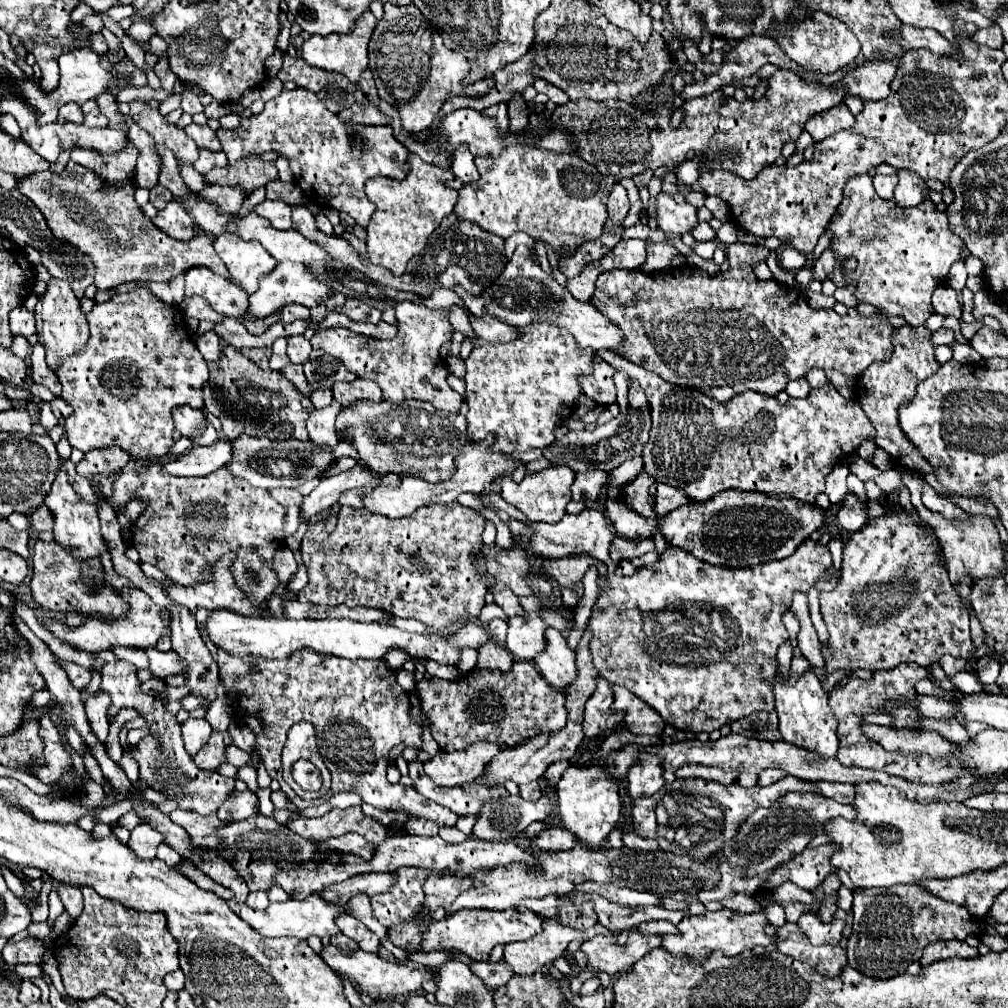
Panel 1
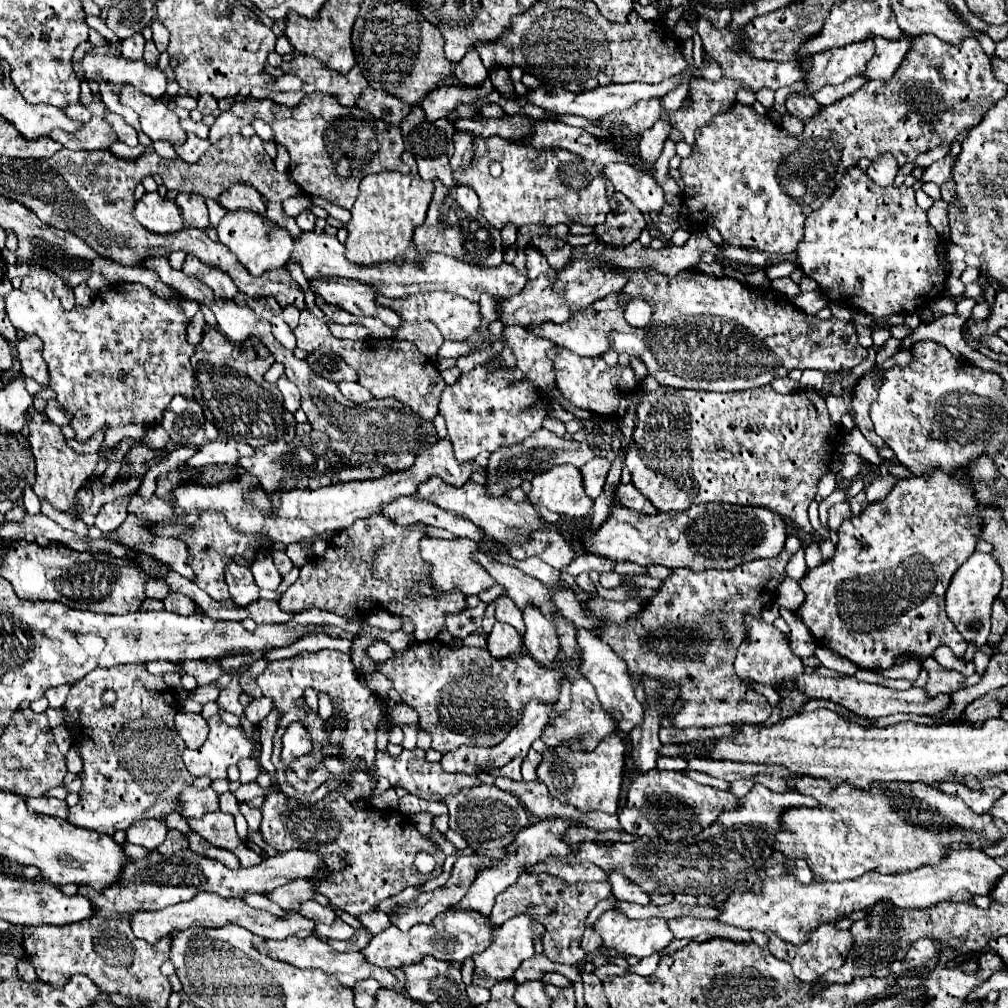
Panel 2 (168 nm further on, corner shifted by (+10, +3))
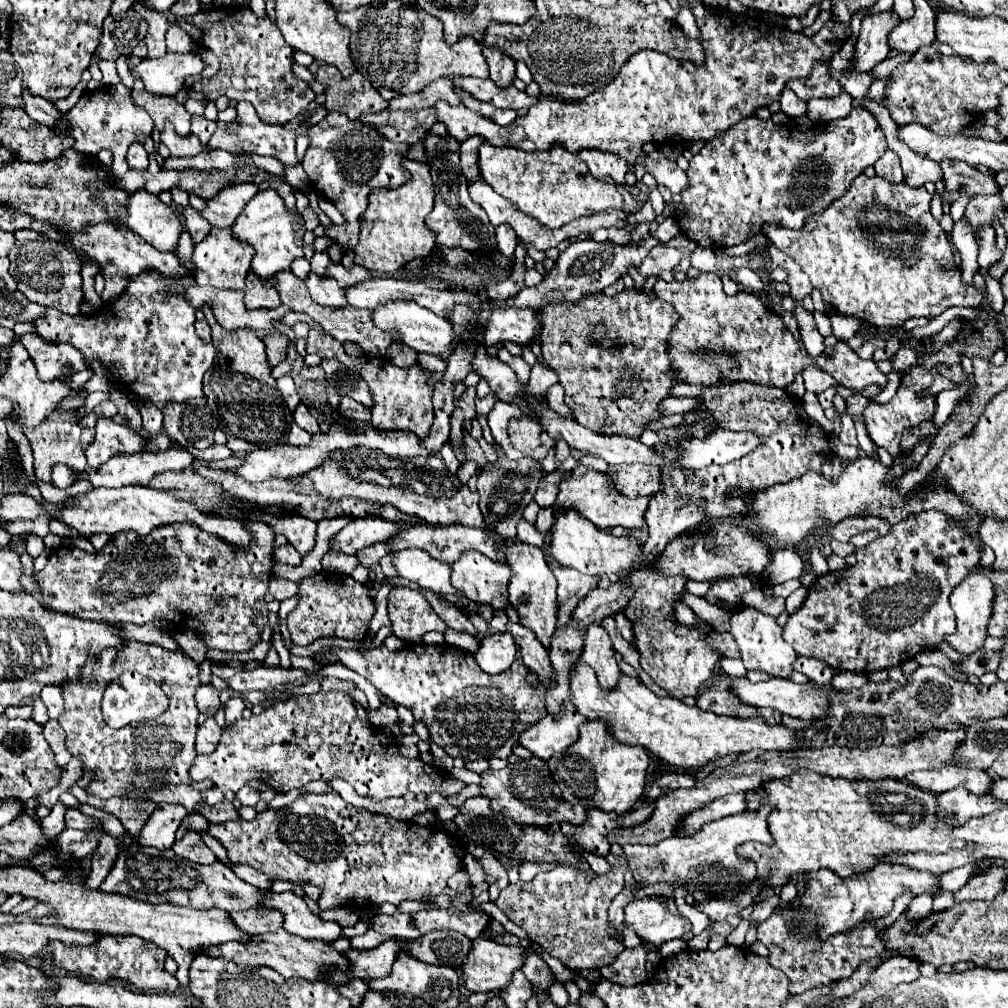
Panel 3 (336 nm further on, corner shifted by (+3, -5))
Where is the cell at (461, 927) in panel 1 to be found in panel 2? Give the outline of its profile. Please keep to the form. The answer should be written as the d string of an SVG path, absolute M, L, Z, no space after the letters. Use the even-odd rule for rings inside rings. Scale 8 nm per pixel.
M446 910L444 914L440 914L440 918L436 918L436 922L430 924L420 924L420 926L412 926L408 932L402 932L396 926L390 926L388 930L380 932L378 936L374 936L368 944L368 948L364 948L364 956L380 966L380 968L398 968L402 964L412 964L412 962L420 962L420 958L432 954L434 958L440 960L456 960L456 962L464 962L466 958L484 952L492 942L494 942L494 930L496 926L490 922L488 916L478 914L476 910Z

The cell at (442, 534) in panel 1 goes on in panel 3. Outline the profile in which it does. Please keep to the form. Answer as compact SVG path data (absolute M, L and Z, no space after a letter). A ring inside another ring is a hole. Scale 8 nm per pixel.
M319 572L311 580L301 580L299 602L297 608L287 616L287 628L291 634L291 642L297 646L309 646L319 638L363 640L373 614L375 602L367 596L365 584L359 584L349 576Z

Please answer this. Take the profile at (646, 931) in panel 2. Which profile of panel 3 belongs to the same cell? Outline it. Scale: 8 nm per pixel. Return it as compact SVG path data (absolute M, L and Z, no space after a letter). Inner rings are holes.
M649 896L633 900L625 908L625 926L635 930L643 942L655 948L667 940L681 938L691 930L691 922L687 918L669 914L667 902Z

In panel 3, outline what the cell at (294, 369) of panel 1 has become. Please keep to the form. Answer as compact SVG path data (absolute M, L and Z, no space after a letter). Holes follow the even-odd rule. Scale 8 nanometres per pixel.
M299 404L299 406L297 406L293 418L295 418L295 422L297 422L303 430L307 430L307 432L311 432L311 434L319 434L319 422L309 414L309 408L307 408L305 404Z

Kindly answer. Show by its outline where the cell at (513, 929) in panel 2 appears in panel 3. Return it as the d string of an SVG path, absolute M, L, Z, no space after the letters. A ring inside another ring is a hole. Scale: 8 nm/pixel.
M475 938L467 960L459 966L469 992L501 990L511 980L511 974L523 966L525 952L519 946L501 946L497 942Z

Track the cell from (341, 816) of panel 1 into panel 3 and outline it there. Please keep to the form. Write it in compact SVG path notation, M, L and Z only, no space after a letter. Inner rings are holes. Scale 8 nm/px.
M337 792L325 794L301 794L293 804L281 810L265 810L255 820L245 822L243 818L227 820L221 824L209 824L205 830L219 840L233 864L249 864L263 874L291 884L311 884L323 892L323 910L333 906L367 906L367 904L401 904L403 900L421 900L425 894L441 894L447 888L447 880L463 868L463 842L457 836L441 830L419 826L411 820L395 820L381 814L347 804Z

